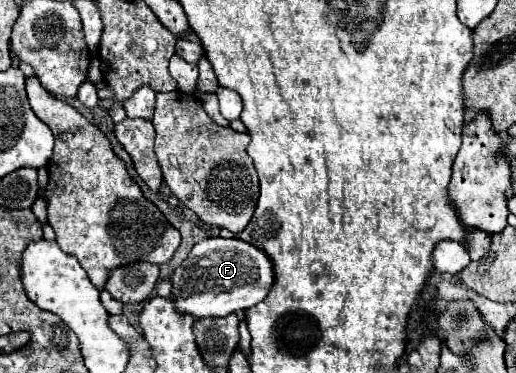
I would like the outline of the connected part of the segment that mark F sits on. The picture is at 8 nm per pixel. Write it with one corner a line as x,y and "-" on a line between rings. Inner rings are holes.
206,238
190,250
170,280
170,296
178,314
190,314
194,318
220,318
262,302
274,284
274,272
270,258
266,258
262,250
256,250
238,238

